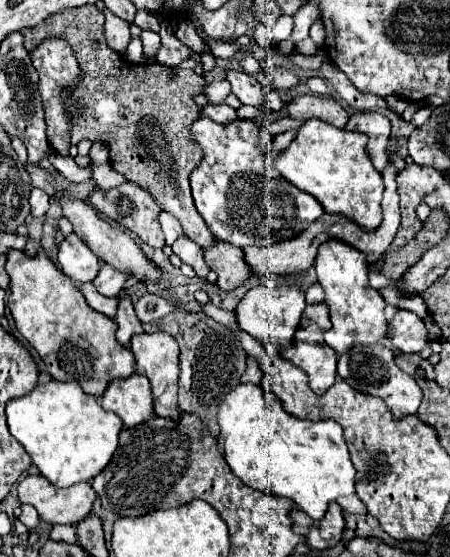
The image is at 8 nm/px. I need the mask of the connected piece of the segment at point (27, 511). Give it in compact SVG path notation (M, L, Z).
M21 505L21 515L17 517L21 523L25 523L29 527L29 531L33 531L39 523L39 513L35 511L33 505Z

